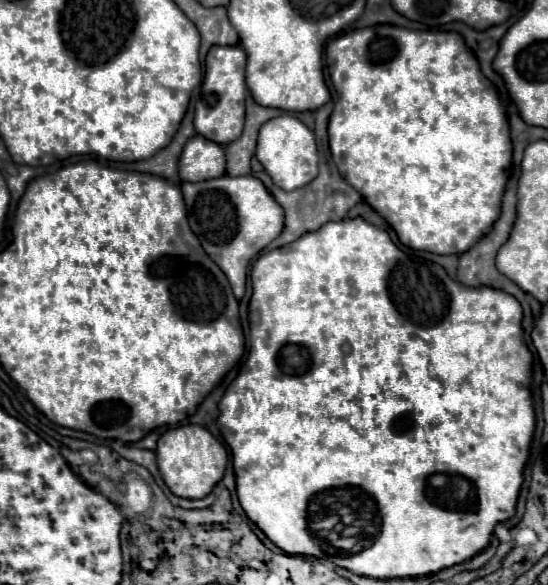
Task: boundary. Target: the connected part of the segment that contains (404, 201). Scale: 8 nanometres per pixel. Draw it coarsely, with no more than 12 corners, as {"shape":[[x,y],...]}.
{"shape":[[458,33],[332,39],[340,175],[416,251],[500,217],[498,91]]}

